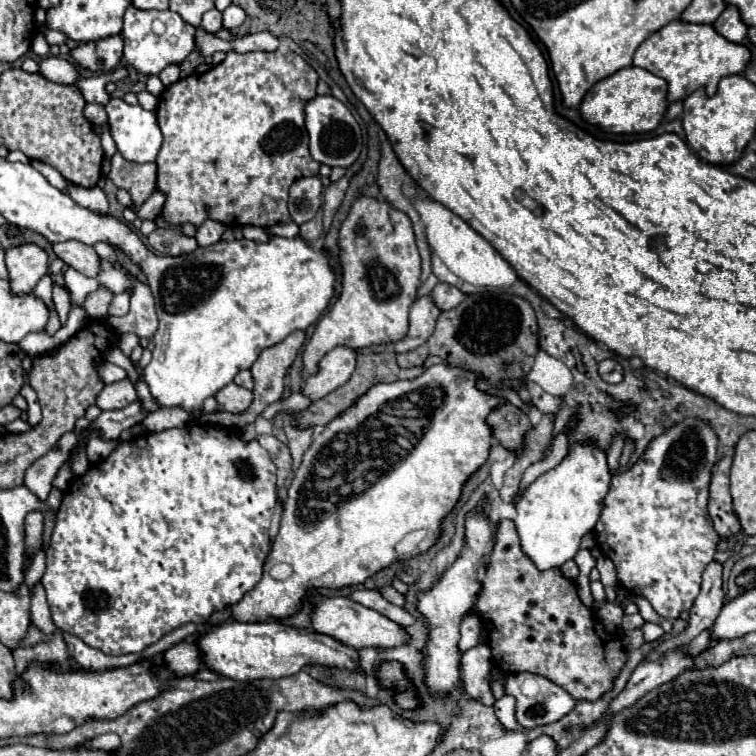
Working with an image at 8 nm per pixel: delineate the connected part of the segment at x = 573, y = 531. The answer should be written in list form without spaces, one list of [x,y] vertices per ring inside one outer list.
[[[585,441],[571,443],[563,461],[527,487],[517,503],[515,527],[521,537],[521,549],[541,571],[561,567],[567,559],[575,557],[583,535],[593,531],[601,517],[611,477],[605,451]]]

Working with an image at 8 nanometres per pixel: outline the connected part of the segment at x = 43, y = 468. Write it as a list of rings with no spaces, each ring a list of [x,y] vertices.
[[[75,431],[63,433],[57,441],[57,447],[37,459],[25,473],[25,487],[39,497],[39,501],[47,501],[49,491],[53,489],[53,477],[57,477],[59,469],[67,463],[73,447],[77,443]]]

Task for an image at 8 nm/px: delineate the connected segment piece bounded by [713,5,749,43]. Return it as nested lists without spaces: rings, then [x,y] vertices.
[[[729,5],[721,17],[713,23],[713,27],[723,35],[727,37],[729,41],[733,43],[741,43],[745,37],[747,37],[747,25],[741,21],[741,13],[737,13],[737,7],[735,5]]]

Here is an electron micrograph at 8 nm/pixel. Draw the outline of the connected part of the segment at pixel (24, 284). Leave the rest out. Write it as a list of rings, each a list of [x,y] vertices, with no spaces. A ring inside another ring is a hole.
[[[25,243],[7,249],[5,263],[9,269],[11,289],[15,295],[27,295],[35,289],[37,281],[47,273],[47,251],[35,243]]]

